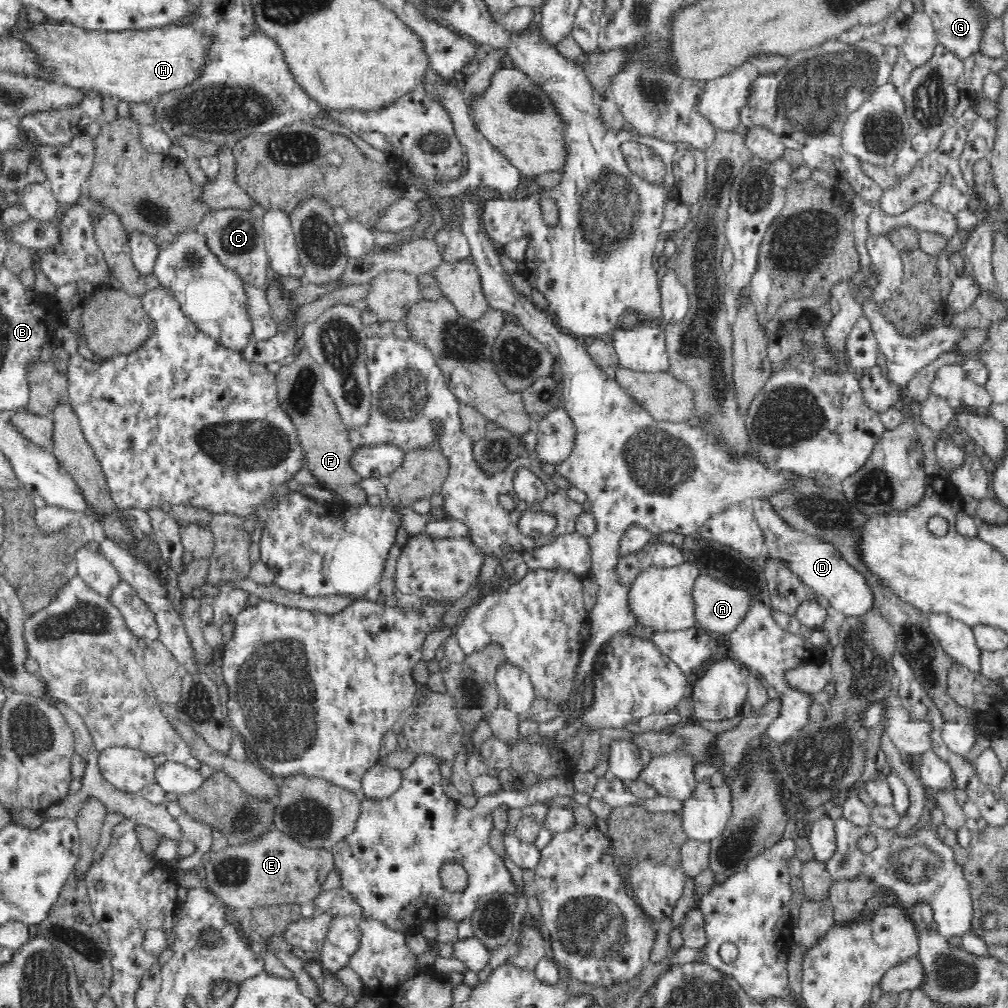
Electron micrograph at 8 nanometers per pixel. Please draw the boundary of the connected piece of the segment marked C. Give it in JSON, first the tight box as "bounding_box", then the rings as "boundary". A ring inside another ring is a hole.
{"bounding_box":[195,209,272,288],"boundary":[[[225,209],[214,210],[206,215],[205,220],[195,230],[198,235],[204,237],[206,247],[224,268],[234,272],[239,280],[246,284],[265,288],[272,276],[261,228],[261,221],[250,211]]]}

